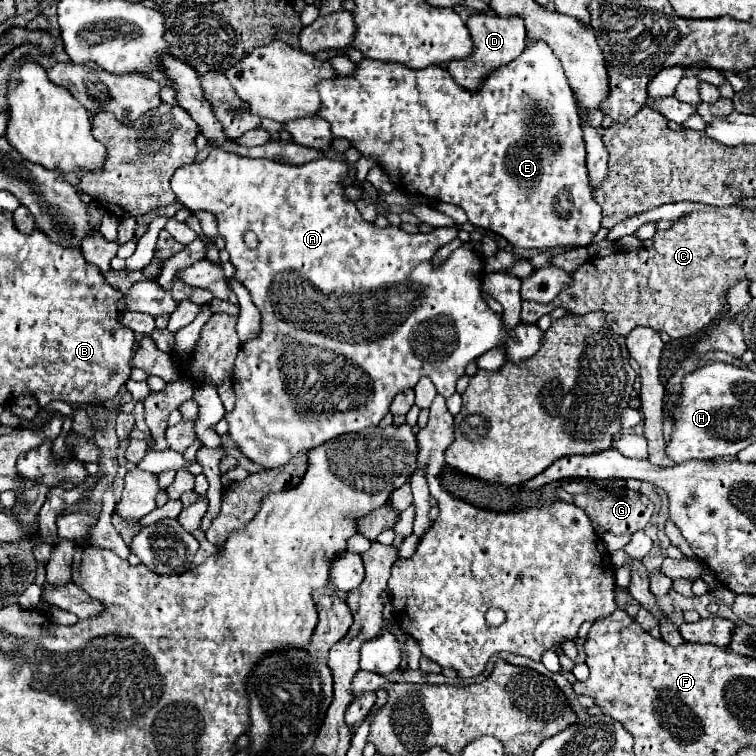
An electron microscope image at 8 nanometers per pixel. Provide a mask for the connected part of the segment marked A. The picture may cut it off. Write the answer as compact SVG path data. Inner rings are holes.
M215 148L209 152L209 156L203 162L199 162L199 164L193 162L193 164L187 164L183 168L177 168L173 178L171 178L173 192L189 210L193 210L193 212L207 210L207 212L213 212L217 216L219 234L225 238L225 242L227 242L225 248L231 254L231 264L237 268L235 278L243 282L243 286L251 294L253 304L261 312L261 332L255 338L243 342L241 350L237 354L235 372L233 372L235 408L225 414L225 420L229 422L229 438L239 446L243 456L247 456L251 462L255 462L267 470L281 468L299 452L313 450L313 448L317 448L317 446L321 446L321 444L325 444L325 442L329 442L341 434L361 432L365 428L377 426L379 420L389 412L389 406L391 406L391 400L395 398L395 394L399 394L407 388L413 388L421 376L431 378L437 392L441 396L449 398L455 392L455 382L459 380L459 376L465 374L465 366L471 360L477 360L487 350L495 348L497 344L503 344L507 348L507 358L513 362L519 362L519 360L533 356L541 346L543 332L533 324L519 324L511 336L503 330L501 316L491 312L491 308L487 306L487 302L481 296L483 260L471 248L469 242L461 244L449 256L449 260L443 266L439 266L439 268L431 266L433 252L457 236L455 228L435 228L429 234L421 234L421 232L409 234L409 232L395 228L395 226L379 228L373 222L367 222L359 214L355 204L343 196L341 178L347 176L347 170L349 168L345 162L329 160L329 158L313 160L311 164L303 164L303 166L289 166L289 164L279 164L279 162L263 160L263 158L247 158L247 156L239 156L239 154L225 152L221 148ZM247 230L253 230L259 238L259 246L255 250L249 250L243 242L243 234Z

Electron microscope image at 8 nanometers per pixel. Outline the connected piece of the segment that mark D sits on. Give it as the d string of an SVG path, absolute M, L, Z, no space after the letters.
M471 14L467 18L467 28L469 34L473 38L473 52L463 58L463 60L451 60L447 62L447 70L451 72L451 76L465 88L475 90L479 86L479 82L495 68L499 68L501 64L507 64L511 60L515 60L515 56L519 56L527 44L527 34L525 34L525 24L523 20L519 20L519 16L495 16L495 14Z

